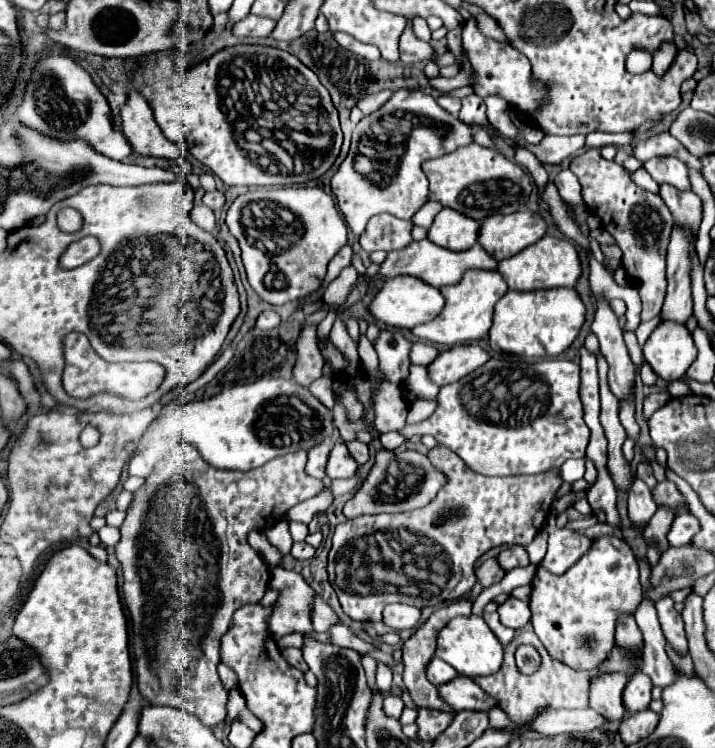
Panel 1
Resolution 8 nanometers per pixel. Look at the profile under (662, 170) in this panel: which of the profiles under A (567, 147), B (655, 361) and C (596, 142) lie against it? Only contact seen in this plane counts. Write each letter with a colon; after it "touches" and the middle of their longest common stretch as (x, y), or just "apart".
A: apart
B: apart
C: apart

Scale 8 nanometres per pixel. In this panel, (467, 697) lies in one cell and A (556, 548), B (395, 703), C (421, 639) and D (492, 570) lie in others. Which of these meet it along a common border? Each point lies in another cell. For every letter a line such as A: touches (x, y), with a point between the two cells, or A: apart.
A: apart
B: apart
C: touches (443, 699)
D: apart

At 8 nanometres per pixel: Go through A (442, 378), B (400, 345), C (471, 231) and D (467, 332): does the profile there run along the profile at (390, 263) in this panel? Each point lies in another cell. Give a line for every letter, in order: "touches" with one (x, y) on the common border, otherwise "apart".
A: apart
B: apart
C: touches (448, 248)
D: touches (466, 271)

